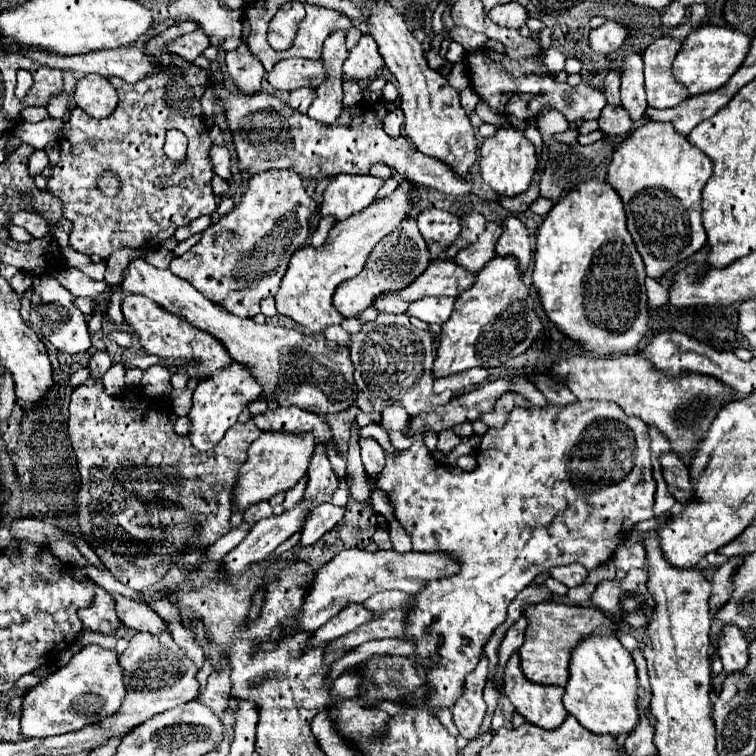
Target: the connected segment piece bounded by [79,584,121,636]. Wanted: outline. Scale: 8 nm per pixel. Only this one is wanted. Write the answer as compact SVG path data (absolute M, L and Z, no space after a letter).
M95 584L95 602L87 610L79 610L79 618L83 622L83 630L101 632L101 634L115 634L119 628L119 618L115 614L113 598Z

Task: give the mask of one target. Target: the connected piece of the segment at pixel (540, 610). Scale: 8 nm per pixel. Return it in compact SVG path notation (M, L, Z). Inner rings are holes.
M541 602L523 608L523 616L527 618L525 628L525 642L519 648L521 656L521 670L523 676L535 684L557 684L565 686L569 680L569 654L579 640L591 634L611 634L615 636L617 624L611 622L603 612L597 608L587 606L569 606L559 602Z

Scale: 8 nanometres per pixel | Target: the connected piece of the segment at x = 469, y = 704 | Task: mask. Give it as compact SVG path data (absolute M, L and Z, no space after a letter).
M483 656L479 666L475 668L475 672L471 672L467 678L465 694L461 698L457 698L455 706L451 708L453 722L465 740L473 740L479 736L483 718L487 714L487 704L483 700L483 688L487 682L487 668L489 668L489 662Z

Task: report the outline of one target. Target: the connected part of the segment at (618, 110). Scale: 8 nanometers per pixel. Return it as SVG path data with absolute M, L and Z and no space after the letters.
M607 104L599 118L599 130L605 136L621 136L629 134L633 130L633 120L629 118L627 110L623 106L611 106Z

